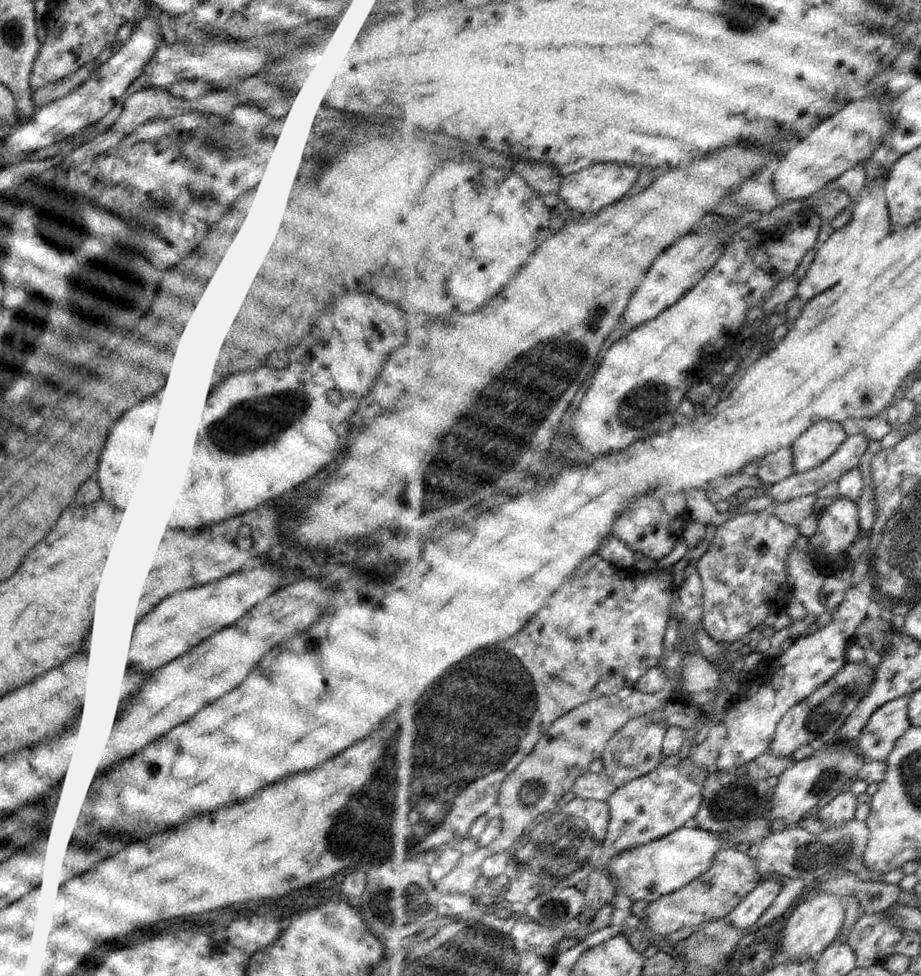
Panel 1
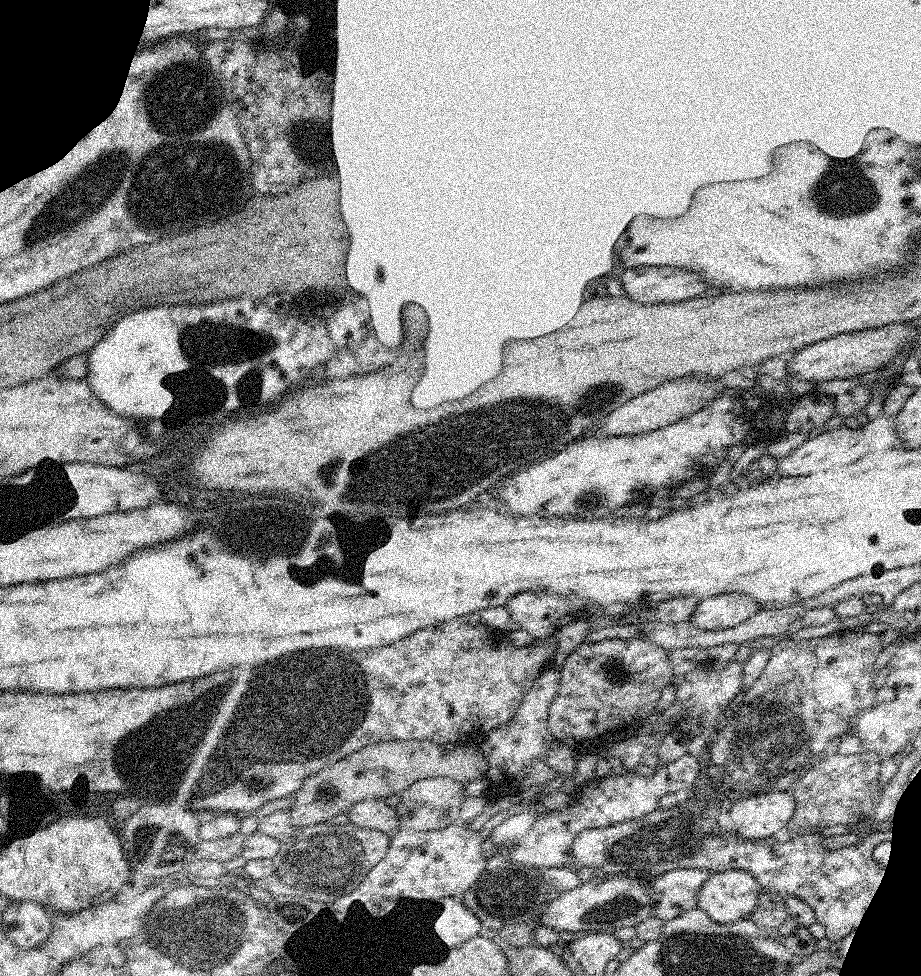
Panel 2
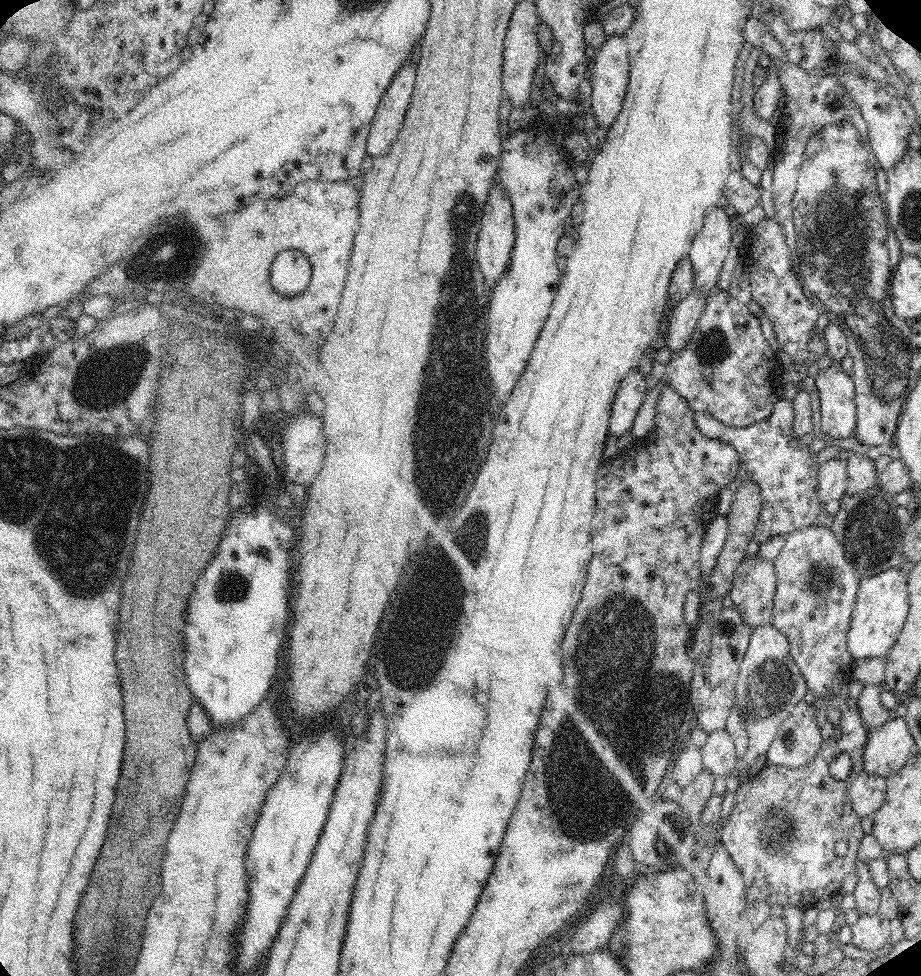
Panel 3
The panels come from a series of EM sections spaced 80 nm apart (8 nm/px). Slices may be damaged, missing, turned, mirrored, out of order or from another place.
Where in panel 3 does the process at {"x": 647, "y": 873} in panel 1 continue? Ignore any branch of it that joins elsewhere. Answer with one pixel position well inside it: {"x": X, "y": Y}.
{"x": 882, "y": 608}

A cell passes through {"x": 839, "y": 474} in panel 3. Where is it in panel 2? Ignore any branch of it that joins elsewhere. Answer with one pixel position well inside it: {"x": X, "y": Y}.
{"x": 507, "y": 835}

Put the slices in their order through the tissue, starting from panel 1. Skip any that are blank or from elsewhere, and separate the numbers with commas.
1, 2, 3

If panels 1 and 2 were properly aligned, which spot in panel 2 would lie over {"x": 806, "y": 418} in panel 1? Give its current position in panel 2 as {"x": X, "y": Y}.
{"x": 732, "y": 580}

